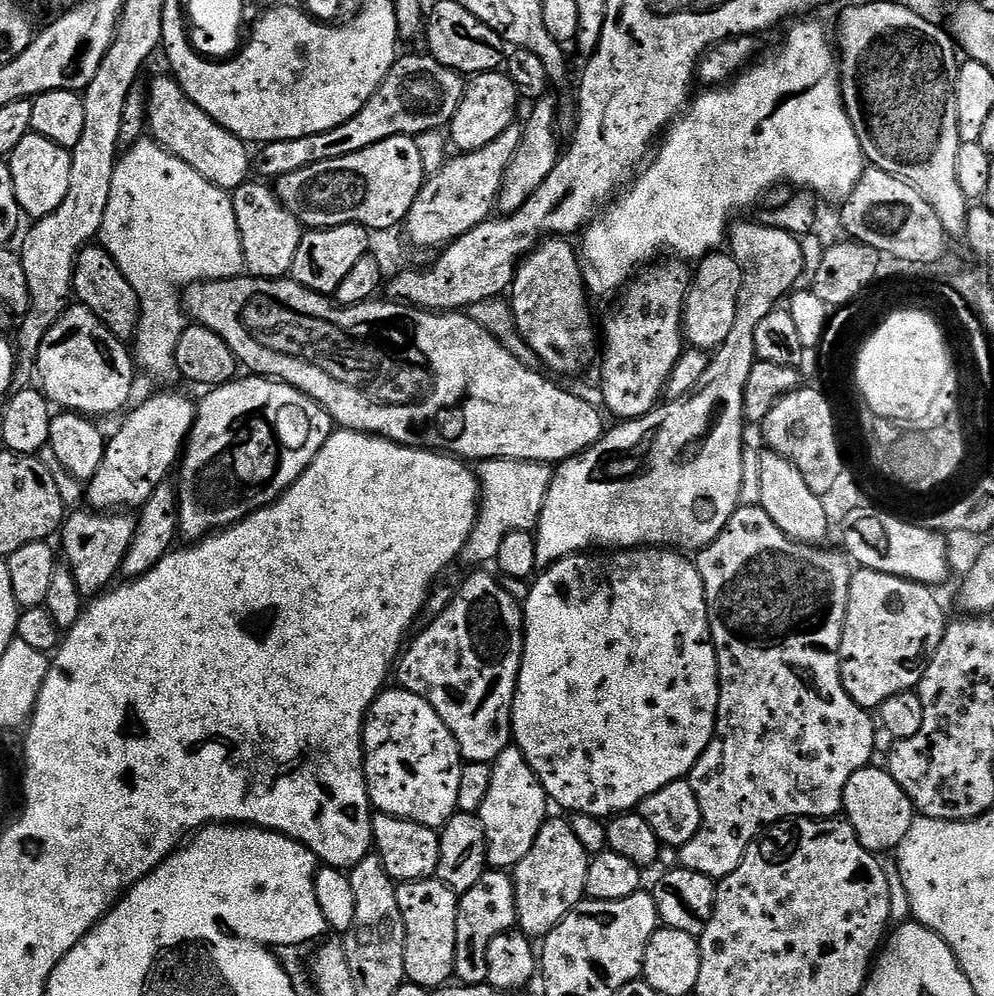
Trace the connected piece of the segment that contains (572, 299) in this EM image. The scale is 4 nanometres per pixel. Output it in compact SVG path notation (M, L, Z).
M549 236L540 241L516 269L516 277L512 279L510 289L510 303L512 317L516 319L516 329L522 338L528 342L530 350L535 354L537 361L553 377L576 376L592 360L592 351L597 351L598 336L592 333L592 312L588 309L590 293L584 283L584 269L581 257L568 245L567 239L559 236Z

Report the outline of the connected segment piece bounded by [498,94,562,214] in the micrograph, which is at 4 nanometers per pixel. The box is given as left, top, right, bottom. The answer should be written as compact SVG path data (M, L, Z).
M545 94L542 99L535 101L531 108L532 113L529 114L528 121L522 124L518 150L514 158L510 158L510 166L500 186L498 208L504 214L517 212L528 201L530 194L534 194L534 190L538 190L538 186L542 186L542 182L550 178L550 170L554 170L562 155L562 140L560 144L561 137L558 135L557 97Z

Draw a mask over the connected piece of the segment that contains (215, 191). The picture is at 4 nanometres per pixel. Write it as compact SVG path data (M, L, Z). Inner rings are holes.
M142 138L116 161L114 182L110 182L110 203L106 206L106 218L102 218L98 240L140 299L140 324L134 337L135 363L156 380L175 377L176 347L186 327L186 312L181 297L180 300L176 297L176 288L210 280L230 280L245 271L231 195L202 178L198 170L170 154L155 140Z

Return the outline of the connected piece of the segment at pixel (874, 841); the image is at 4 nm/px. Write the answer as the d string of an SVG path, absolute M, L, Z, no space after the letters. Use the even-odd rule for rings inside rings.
M875 766L858 769L850 782L846 782L842 812L854 830L858 842L867 852L873 854L888 851L891 853L899 848L914 819L912 803L902 786L898 786L898 782L894 782L892 775L883 767Z

